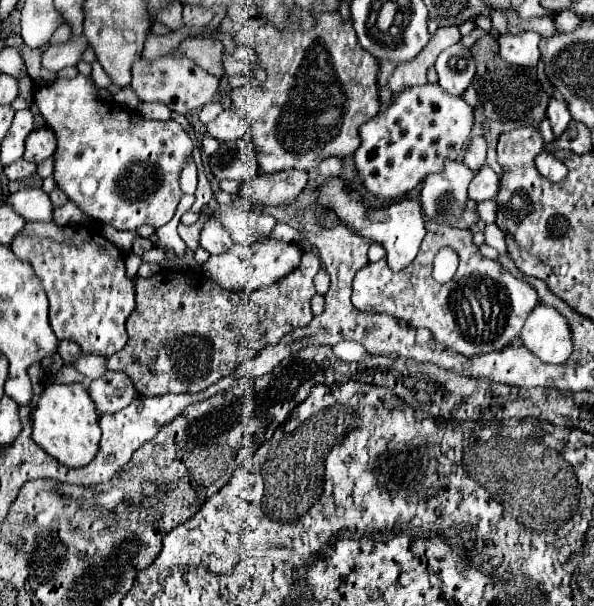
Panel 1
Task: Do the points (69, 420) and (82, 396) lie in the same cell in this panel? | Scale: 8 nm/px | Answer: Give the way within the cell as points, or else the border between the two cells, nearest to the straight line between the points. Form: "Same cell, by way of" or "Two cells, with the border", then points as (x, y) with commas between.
Same cell, by way of (71, 408)

